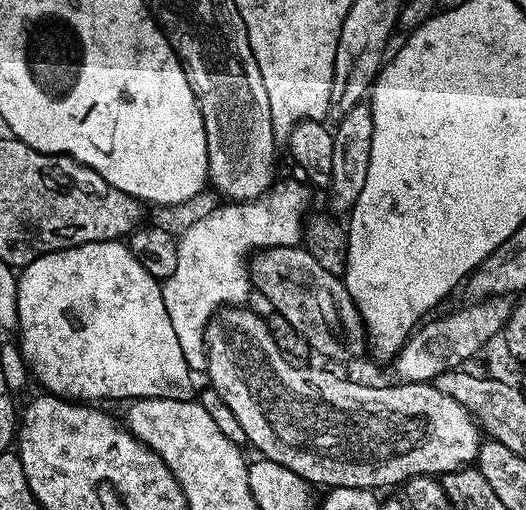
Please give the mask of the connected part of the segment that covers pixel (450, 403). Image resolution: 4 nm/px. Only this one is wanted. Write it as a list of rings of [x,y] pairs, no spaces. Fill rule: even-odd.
[[[251,307],[220,308],[219,312],[207,324],[207,371],[205,377],[209,385],[220,393],[221,399],[233,411],[233,415],[237,417],[238,422],[245,430],[250,447],[256,449],[256,454],[289,468],[290,471],[296,472],[297,475],[310,482],[312,486],[327,485],[328,490],[353,487],[354,489],[380,491],[379,489],[385,488],[386,485],[398,487],[404,481],[408,481],[410,477],[451,473],[455,469],[470,466],[478,458],[481,444],[480,426],[472,417],[471,412],[465,407],[461,407],[461,403],[457,403],[457,399],[449,399],[449,395],[445,395],[433,383],[405,381],[394,383],[395,385],[362,385],[359,381],[338,377],[337,374],[330,373],[327,369],[306,369],[307,367],[306,364],[292,361],[290,357],[286,357],[279,350],[277,343],[273,343],[273,335],[269,335],[266,320],[262,316],[258,317]]]

